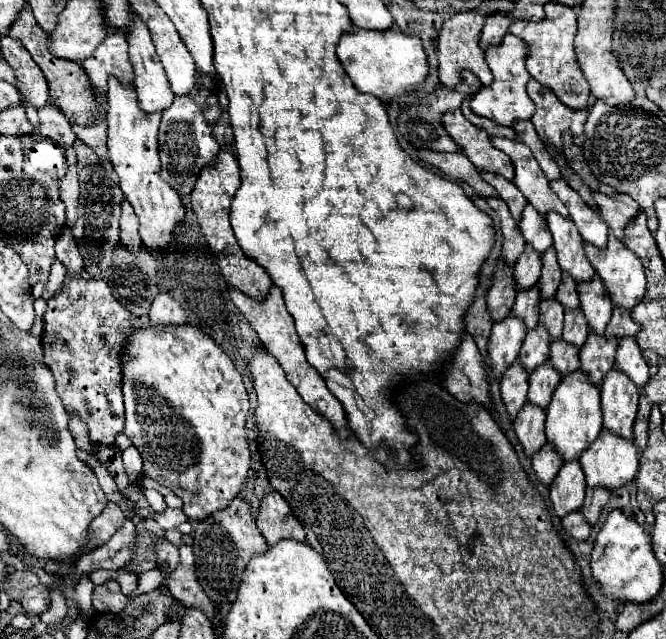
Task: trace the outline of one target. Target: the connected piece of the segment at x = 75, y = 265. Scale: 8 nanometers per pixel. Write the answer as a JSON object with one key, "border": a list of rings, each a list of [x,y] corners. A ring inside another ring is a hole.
{"border":[[[64,227],[62,235],[56,239],[56,259],[62,265],[66,265],[68,275],[74,275],[74,273],[78,273],[82,269],[82,257],[80,257],[76,239],[72,237],[68,227]]]}

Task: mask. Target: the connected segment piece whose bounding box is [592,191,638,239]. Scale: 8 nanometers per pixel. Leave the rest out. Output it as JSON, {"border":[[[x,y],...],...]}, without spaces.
{"border":[[[598,191],[592,193],[600,217],[608,223],[612,233],[622,239],[624,237],[624,227],[628,221],[632,221],[638,213],[638,203],[624,193],[614,193],[614,195],[602,195]]]}

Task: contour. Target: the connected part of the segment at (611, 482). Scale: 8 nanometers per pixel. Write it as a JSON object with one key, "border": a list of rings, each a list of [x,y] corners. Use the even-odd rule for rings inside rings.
{"border":[[[604,429],[578,461],[588,487],[606,487],[610,491],[630,483],[638,471],[636,445],[624,443],[624,439],[616,439],[616,435],[608,435]]]}

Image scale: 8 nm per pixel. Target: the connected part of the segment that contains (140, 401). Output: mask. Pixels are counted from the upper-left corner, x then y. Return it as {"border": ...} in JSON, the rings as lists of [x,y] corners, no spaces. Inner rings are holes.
{"border":[[[180,325],[162,331],[156,331],[154,327],[136,329],[126,343],[122,365],[122,391],[126,405],[124,433],[140,451],[144,473],[160,485],[166,485],[184,501],[182,511],[188,519],[206,519],[228,507],[228,503],[242,491],[252,459],[246,439],[250,403],[242,375],[236,371],[232,359],[200,329]]]}

